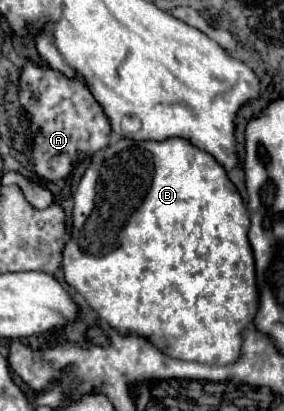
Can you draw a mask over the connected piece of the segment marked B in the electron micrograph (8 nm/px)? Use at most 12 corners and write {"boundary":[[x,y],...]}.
{"boundary":[[183,138],[97,152],[65,280],[201,364],[259,310],[251,220]]}

